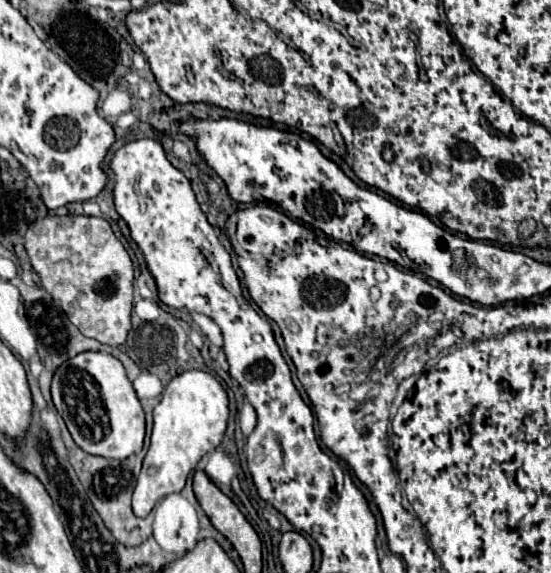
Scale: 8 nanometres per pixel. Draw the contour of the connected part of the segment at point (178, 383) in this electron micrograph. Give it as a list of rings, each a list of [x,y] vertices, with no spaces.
[[[185,371],[185,373],[179,373],[177,377],[173,377],[169,381],[169,385],[163,391],[159,405],[153,411],[151,445],[149,445],[149,451],[143,459],[143,469],[141,469],[141,475],[137,479],[135,493],[133,493],[133,511],[137,517],[147,517],[159,499],[163,499],[169,493],[179,493],[185,487],[187,475],[197,467],[199,459],[205,453],[213,451],[221,443],[225,427],[227,427],[227,417],[229,417],[227,393],[211,373]]]

